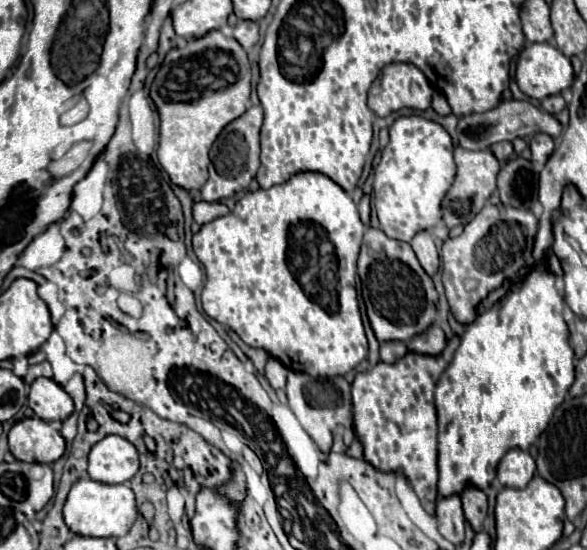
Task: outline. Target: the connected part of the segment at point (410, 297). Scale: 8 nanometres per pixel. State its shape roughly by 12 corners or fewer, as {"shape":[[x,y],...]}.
{"shape":[[363,236],[357,274],[379,342],[435,322],[437,290],[407,242]]}

